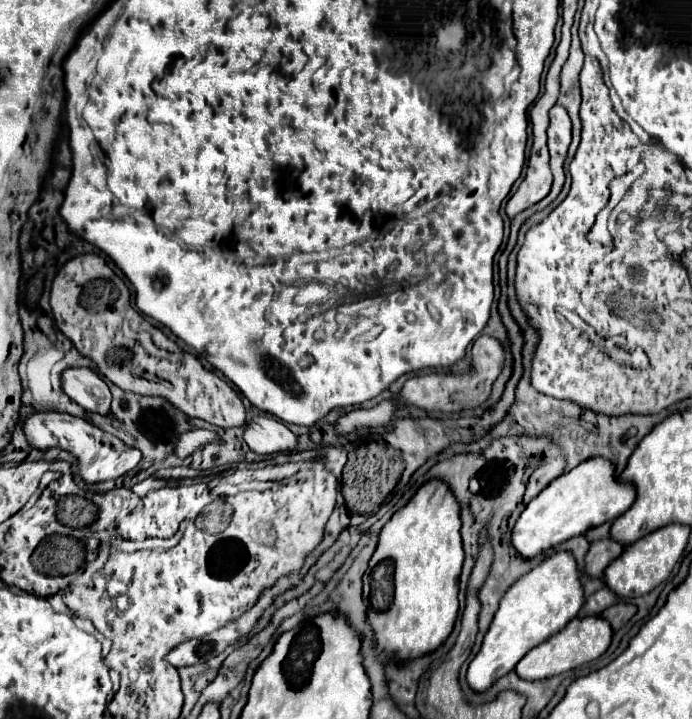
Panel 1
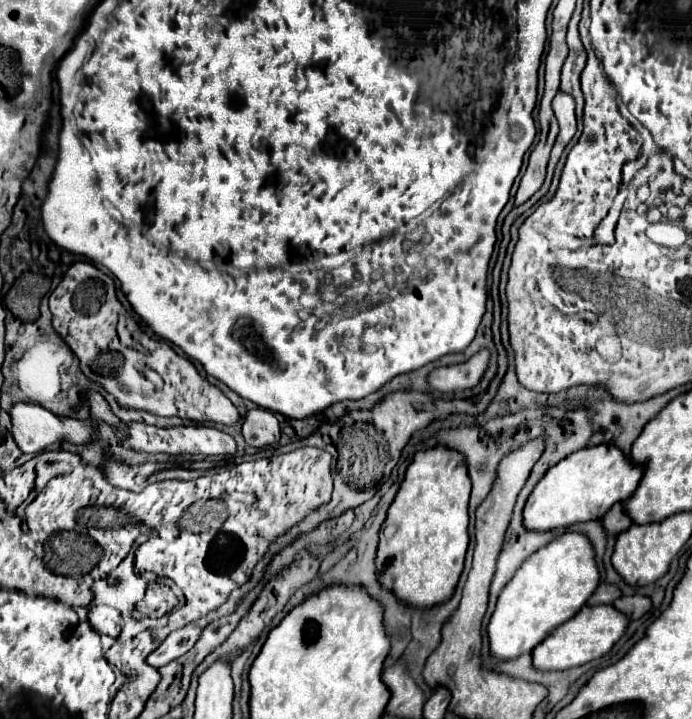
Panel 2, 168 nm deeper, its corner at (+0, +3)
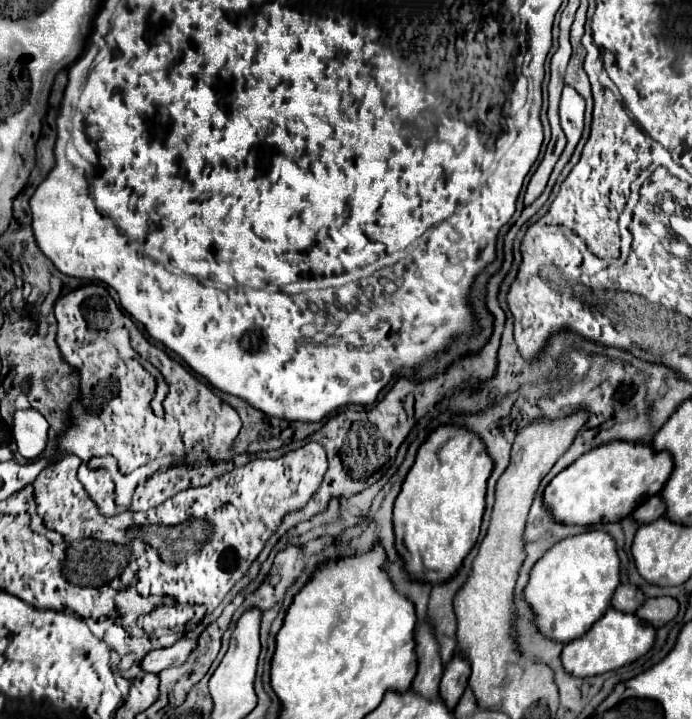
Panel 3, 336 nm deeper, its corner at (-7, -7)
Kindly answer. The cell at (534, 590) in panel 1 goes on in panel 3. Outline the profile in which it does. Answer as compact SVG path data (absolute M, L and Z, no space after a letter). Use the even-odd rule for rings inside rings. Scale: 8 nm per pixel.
M601 530L569 536L549 548L533 566L523 598L535 616L537 630L553 640L567 644L583 636L609 608L609 600L619 586L619 556L615 540Z

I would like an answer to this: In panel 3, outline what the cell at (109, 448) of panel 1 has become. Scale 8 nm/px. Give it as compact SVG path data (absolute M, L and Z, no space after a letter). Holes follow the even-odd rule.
M33 408L15 410L13 414L13 436L19 448L19 454L27 460L37 460L47 448L47 420Z

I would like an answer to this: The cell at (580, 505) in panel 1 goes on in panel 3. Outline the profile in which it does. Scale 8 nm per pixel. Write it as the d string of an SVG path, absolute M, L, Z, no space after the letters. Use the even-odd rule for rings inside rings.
M609 442L605 446L597 446L595 450L583 454L577 462L573 462L565 472L557 474L543 492L543 504L549 514L561 524L579 524L579 526L595 526L619 522L633 512L633 506L645 502L653 494L659 494L665 480L673 470L673 460L667 452L653 452L651 446L637 446L635 442Z

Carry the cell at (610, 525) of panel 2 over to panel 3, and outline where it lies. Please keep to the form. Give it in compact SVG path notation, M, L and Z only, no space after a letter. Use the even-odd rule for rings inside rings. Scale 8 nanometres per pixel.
M653 496L653 498L649 498L645 504L637 506L631 516L633 516L633 520L635 520L639 526L645 526L645 524L661 518L663 512L665 512L665 508L663 508L661 498L659 498L659 496Z

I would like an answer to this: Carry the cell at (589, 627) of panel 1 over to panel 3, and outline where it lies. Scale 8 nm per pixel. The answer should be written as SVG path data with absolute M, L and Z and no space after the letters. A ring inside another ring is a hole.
M609 608L593 626L587 634L581 638L565 644L561 652L561 664L571 676L595 676L595 674L605 674L609 670L615 670L619 666L625 666L639 656L643 656L655 640L655 628L649 626L647 622L641 622L635 614L625 614Z

